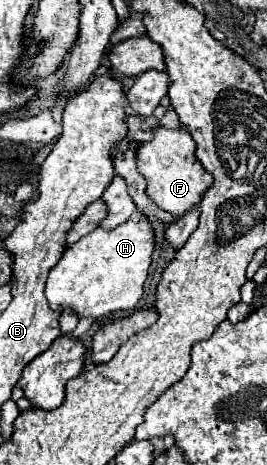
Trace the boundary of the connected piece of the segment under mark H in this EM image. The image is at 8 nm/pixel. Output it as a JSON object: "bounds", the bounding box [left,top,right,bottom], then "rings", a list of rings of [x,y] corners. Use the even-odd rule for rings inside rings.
{"bounds":[46,216,154,318],"rings":[[[146,216],[138,222],[128,220],[112,230],[98,226],[94,232],[74,242],[74,246],[68,246],[60,262],[50,270],[46,298],[52,310],[70,308],[80,318],[102,318],[110,312],[132,310],[144,294],[154,244],[154,228]]]}

